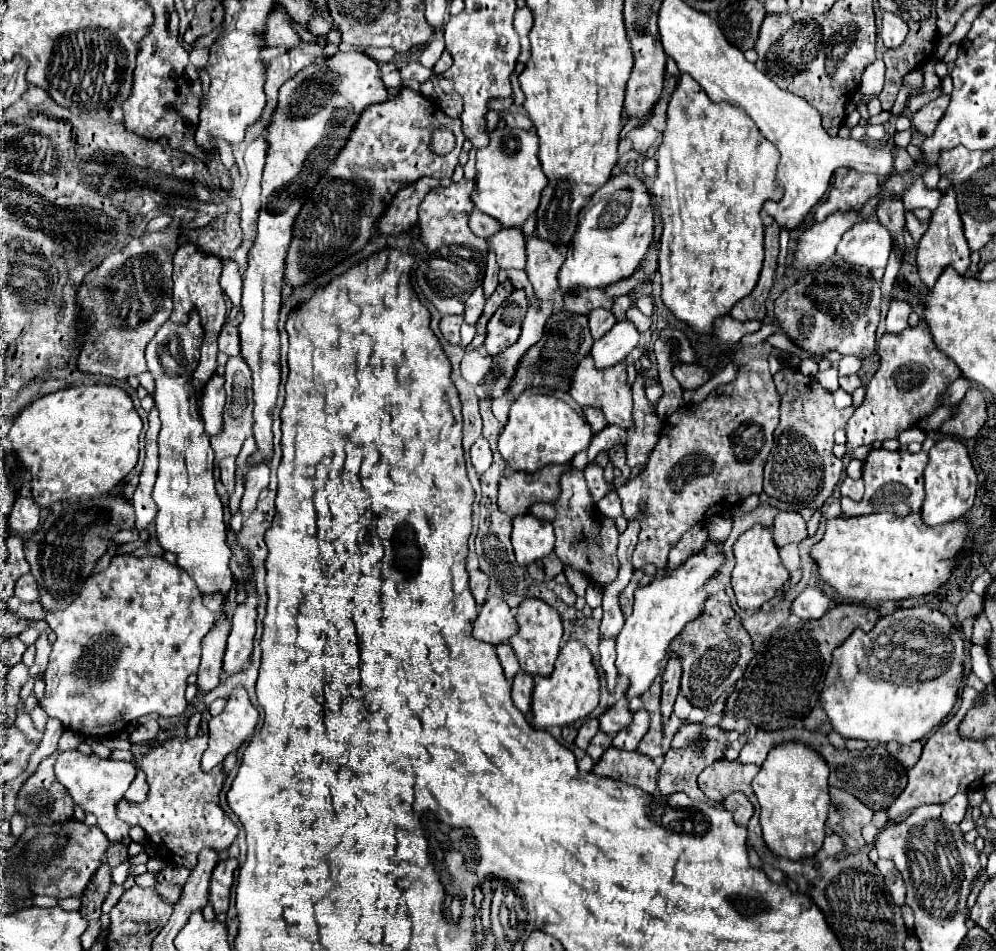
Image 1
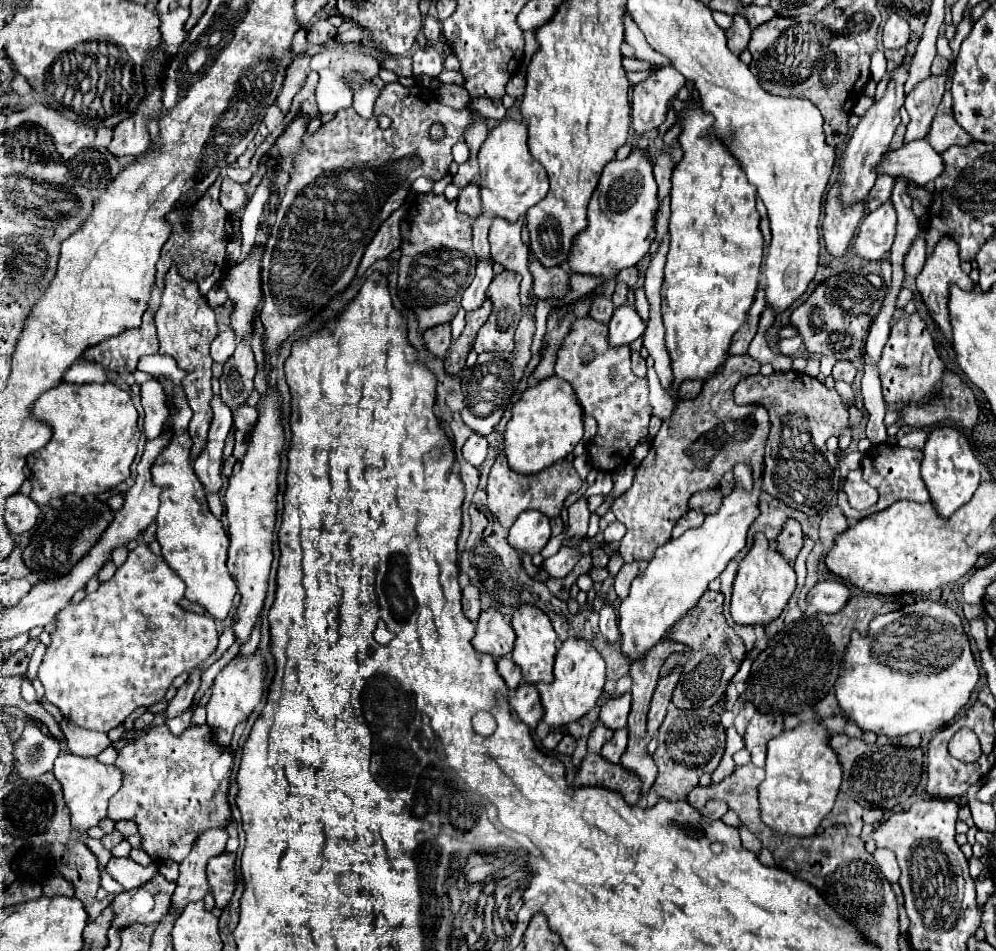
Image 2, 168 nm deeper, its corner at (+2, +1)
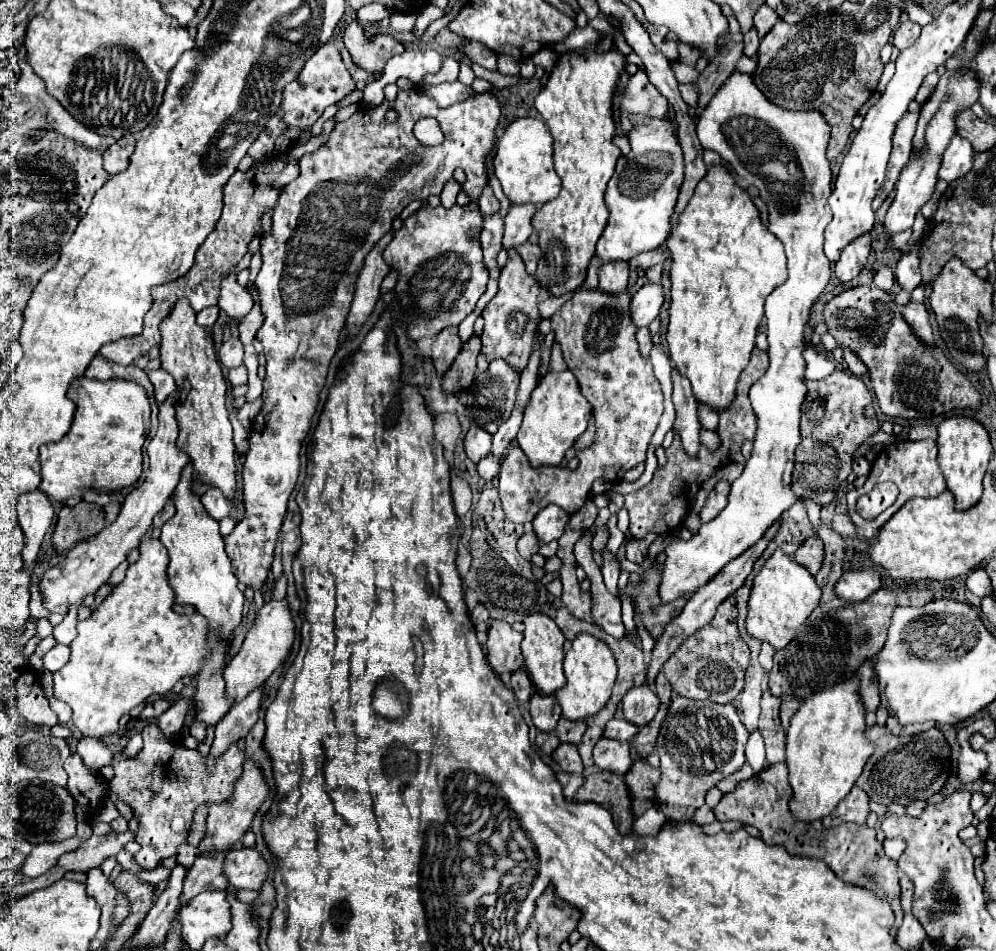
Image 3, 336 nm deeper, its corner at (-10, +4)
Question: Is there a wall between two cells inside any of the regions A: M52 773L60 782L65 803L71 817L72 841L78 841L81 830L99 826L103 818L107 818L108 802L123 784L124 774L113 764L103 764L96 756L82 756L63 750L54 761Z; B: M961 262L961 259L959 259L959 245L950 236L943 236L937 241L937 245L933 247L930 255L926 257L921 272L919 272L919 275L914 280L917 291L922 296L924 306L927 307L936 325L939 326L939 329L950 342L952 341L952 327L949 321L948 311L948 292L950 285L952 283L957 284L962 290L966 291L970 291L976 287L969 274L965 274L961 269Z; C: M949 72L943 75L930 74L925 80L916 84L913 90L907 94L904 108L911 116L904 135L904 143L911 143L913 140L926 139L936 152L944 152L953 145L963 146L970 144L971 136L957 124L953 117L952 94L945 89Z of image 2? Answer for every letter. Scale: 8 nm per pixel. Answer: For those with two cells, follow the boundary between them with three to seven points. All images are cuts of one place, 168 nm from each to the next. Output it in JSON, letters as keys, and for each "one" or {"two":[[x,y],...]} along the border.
{"A":"one","B":"one","C":{"two":[[946,91],[936,107],[925,136],[926,138]]}}

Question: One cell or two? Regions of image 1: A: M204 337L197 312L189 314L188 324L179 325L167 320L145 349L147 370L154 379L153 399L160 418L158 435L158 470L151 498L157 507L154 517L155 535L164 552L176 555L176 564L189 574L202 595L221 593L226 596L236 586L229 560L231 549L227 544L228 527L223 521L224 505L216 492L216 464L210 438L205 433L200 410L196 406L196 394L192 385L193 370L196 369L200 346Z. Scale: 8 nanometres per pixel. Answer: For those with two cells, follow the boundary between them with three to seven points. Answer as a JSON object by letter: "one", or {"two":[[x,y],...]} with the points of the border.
{"A":"one"}

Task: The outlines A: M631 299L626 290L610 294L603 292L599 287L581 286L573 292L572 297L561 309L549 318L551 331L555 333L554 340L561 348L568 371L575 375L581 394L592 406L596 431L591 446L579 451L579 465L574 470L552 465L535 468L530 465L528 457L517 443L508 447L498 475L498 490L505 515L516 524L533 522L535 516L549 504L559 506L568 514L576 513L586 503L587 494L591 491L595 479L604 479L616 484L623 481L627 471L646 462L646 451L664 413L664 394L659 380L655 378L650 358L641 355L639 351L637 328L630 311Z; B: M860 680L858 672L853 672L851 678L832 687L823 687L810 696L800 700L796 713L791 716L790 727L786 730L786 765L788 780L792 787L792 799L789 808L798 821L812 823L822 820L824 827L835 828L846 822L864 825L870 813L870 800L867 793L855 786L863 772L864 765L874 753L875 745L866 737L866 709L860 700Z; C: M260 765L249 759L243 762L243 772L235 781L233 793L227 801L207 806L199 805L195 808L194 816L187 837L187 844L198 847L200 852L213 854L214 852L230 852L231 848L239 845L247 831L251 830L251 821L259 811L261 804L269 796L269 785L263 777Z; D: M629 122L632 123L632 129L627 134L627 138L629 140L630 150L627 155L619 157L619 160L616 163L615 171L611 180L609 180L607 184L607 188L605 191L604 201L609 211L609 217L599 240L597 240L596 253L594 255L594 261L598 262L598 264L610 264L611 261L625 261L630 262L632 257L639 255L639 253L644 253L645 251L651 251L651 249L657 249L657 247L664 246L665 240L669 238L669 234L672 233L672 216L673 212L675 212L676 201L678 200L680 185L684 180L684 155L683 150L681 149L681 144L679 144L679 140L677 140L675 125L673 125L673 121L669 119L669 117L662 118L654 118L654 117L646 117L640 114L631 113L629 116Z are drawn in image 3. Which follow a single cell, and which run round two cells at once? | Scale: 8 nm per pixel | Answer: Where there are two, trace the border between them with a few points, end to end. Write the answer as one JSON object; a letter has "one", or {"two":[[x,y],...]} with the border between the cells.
{"A":"one","B":{"two":[[854,785],[838,803],[821,819]]},"C":{"two":[[208,806],[205,832],[198,846]]},"D":"one"}

